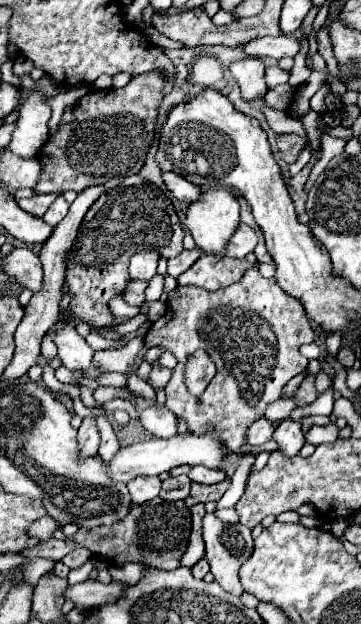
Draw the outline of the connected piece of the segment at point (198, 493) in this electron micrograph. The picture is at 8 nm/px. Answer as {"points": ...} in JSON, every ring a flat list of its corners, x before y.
{"points":[[225,479,221,483,215,485,201,485,201,483,193,483,191,485,191,493,185,499,185,503,191,507,195,503,207,503,207,501,219,501,221,495,231,487,231,479]]}

